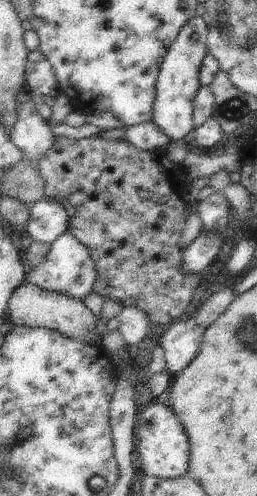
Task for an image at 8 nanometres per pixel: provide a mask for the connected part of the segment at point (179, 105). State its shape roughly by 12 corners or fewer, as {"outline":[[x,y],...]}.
{"outline":[[204,16],[181,31],[162,67],[156,122],[182,143],[196,130],[202,68]]}

